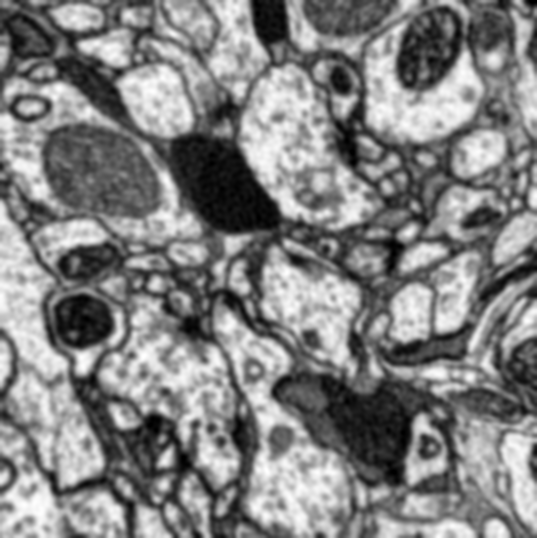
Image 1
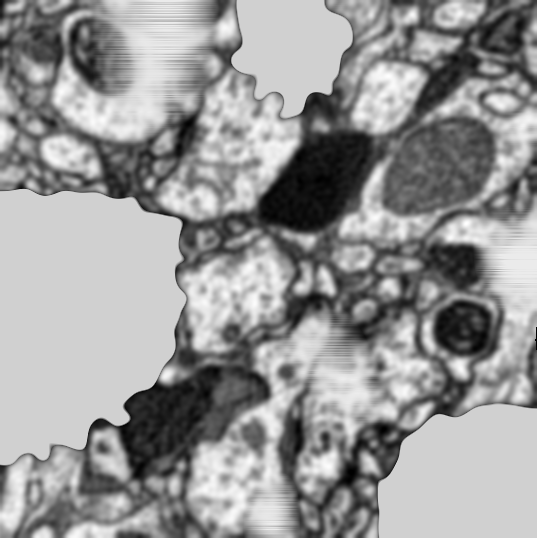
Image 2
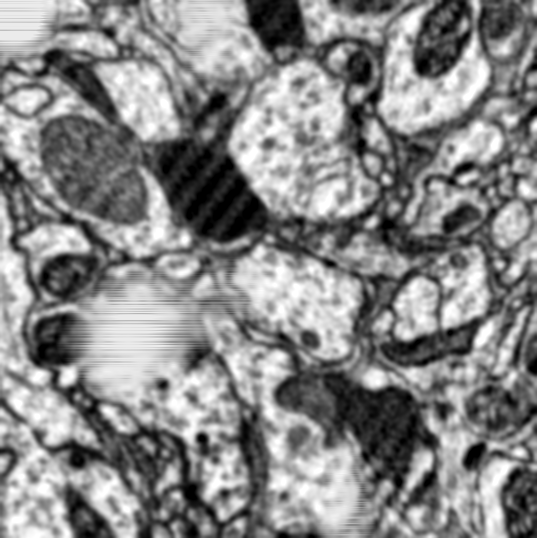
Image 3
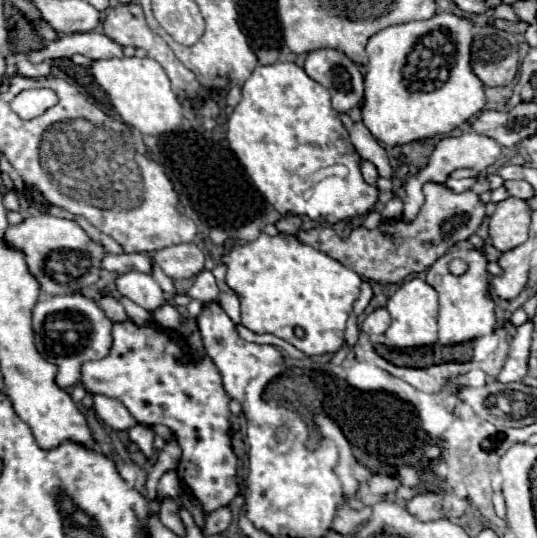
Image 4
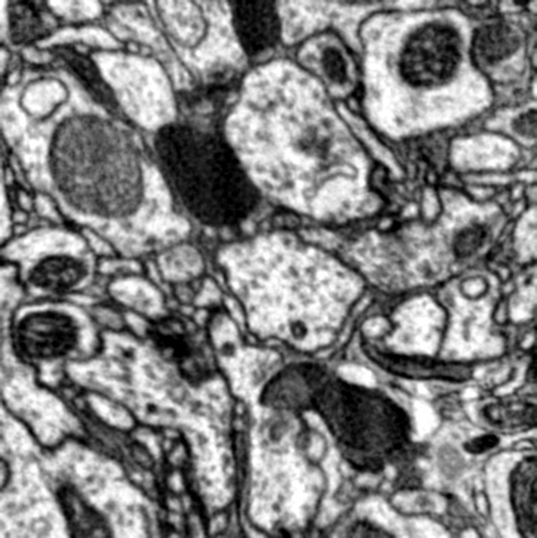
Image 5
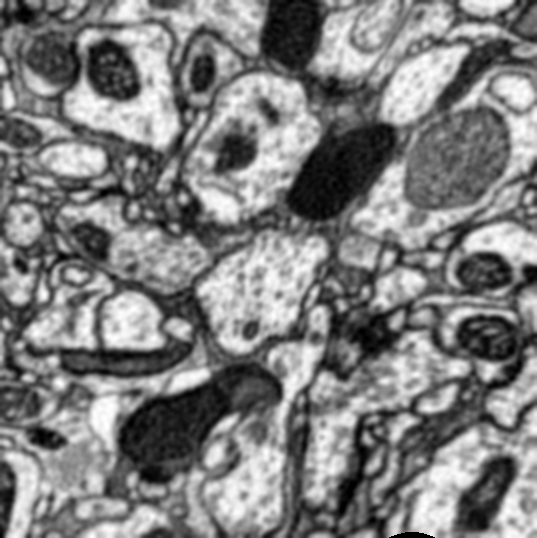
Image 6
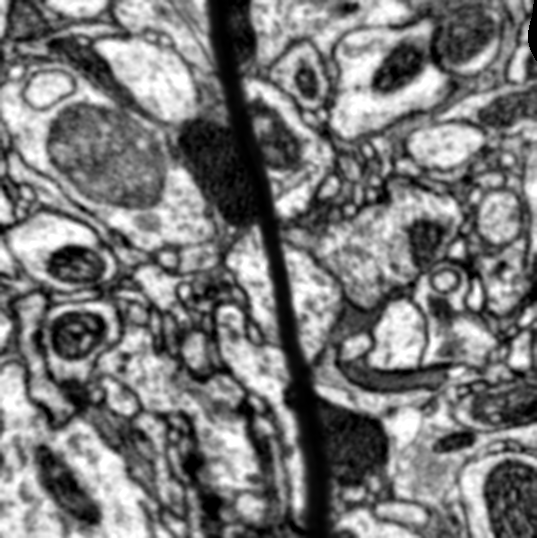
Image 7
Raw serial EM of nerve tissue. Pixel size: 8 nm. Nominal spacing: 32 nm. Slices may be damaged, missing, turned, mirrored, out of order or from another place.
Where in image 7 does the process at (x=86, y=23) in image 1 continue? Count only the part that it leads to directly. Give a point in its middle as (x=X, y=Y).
(x=78, y=3)

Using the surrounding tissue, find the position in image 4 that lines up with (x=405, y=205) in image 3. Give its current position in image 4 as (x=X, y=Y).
(x=405, y=207)

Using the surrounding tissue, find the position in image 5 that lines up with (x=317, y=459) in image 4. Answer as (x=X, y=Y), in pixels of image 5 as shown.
(x=308, y=453)

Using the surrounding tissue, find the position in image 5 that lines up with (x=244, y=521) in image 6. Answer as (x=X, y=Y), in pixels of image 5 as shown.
(x=283, y=514)

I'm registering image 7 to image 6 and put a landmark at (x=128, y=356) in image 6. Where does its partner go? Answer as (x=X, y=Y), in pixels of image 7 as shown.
(x=399, y=369)

